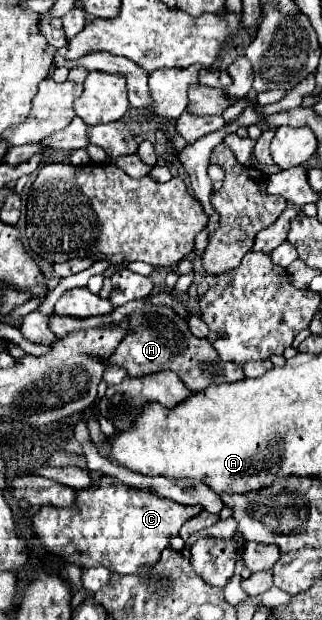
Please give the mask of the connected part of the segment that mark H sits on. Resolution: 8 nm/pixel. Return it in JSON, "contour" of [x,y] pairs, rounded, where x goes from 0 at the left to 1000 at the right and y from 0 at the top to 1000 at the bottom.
{"contour":[[[463,479],[438,485],[401,485],[376,495],[357,495],[339,508],[314,511],[189,511],[177,505],[152,508],[152,531],[171,537],[177,547],[227,537],[227,534],[270,534],[314,524],[370,524],[382,515],[401,515],[401,537],[351,566],[345,576],[320,585],[326,592],[376,592],[407,608],[450,608],[494,598],[543,598],[556,611],[575,618],[581,627],[599,634],[637,631],[649,621],[686,618],[730,618],[761,611],[755,592],[736,585],[693,585],[674,566],[649,556],[643,547],[612,547],[581,527],[581,518],[562,518],[537,498],[512,498],[512,492],[475,492]]]}

